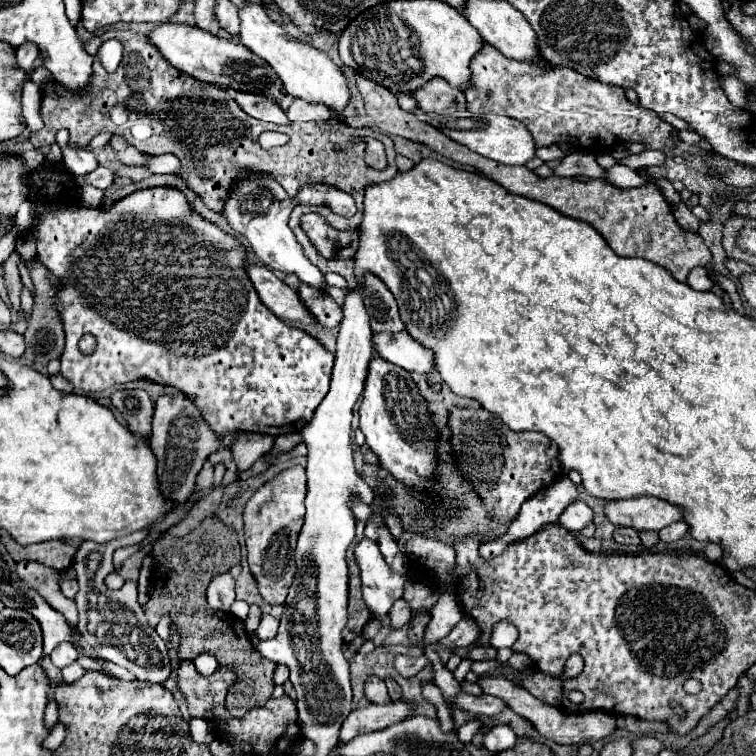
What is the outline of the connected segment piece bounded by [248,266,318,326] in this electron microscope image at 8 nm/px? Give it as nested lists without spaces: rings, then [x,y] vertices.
[[[250,266],[250,280],[258,290],[260,300],[282,320],[286,322],[302,322],[302,324],[318,324],[310,314],[308,306],[302,302],[298,290],[286,286],[276,274],[266,266]]]

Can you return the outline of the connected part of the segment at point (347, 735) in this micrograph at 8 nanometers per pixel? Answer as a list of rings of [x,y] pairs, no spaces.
[[[394,700],[394,704],[388,704],[388,706],[368,704],[368,706],[356,708],[344,720],[340,728],[340,740],[350,742],[360,734],[376,732],[380,728],[396,724],[406,716],[410,716],[410,704],[406,700]]]

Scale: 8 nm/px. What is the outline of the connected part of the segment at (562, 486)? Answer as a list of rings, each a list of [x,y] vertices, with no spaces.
[[[560,478],[560,480],[558,480],[554,486],[550,486],[546,492],[540,492],[538,496],[532,496],[530,500],[526,500],[526,502],[522,504],[522,508],[520,508],[516,520],[508,526],[508,532],[506,532],[502,538],[492,540],[492,542],[484,542],[484,544],[478,548],[480,556],[482,556],[484,560],[490,560],[490,558],[494,558],[494,556],[500,556],[510,544],[514,544],[514,542],[518,542],[518,540],[526,540],[526,538],[530,538],[530,536],[534,536],[536,532],[540,532],[544,526],[558,522],[558,518],[560,518],[560,514],[564,512],[564,508],[566,508],[568,504],[572,504],[576,498],[578,498],[578,486],[576,486],[570,478]]]

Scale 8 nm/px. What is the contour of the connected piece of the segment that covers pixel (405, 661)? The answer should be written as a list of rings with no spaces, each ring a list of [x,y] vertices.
[[[400,654],[400,656],[396,656],[396,660],[394,660],[394,666],[396,666],[396,670],[402,674],[402,676],[414,676],[414,674],[418,674],[422,668],[426,668],[430,664],[430,660],[422,654],[420,658],[412,658],[412,656],[406,656],[406,654]]]

